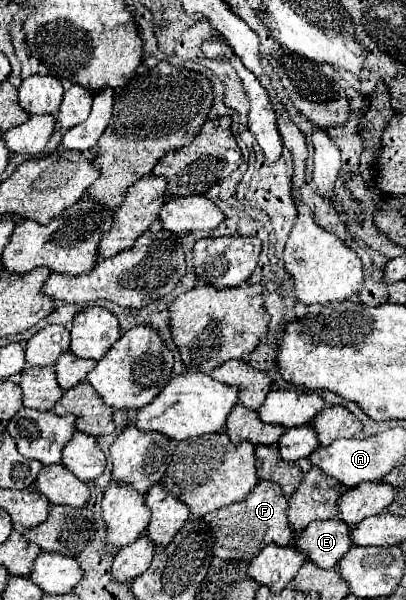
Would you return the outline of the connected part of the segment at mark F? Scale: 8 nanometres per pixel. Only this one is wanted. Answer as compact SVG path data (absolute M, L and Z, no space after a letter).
M260 481L260 485L244 501L222 507L214 513L222 513L222 531L210 531L216 541L212 549L214 559L232 559L232 563L240 563L240 559L252 561L264 545L288 545L292 541L292 529L288 521L288 497L274 481Z

